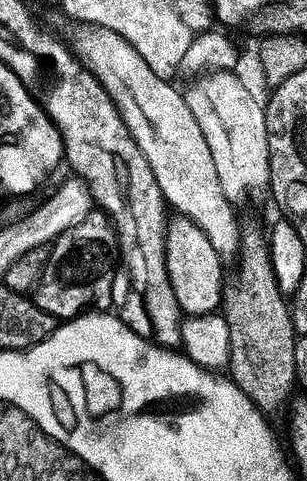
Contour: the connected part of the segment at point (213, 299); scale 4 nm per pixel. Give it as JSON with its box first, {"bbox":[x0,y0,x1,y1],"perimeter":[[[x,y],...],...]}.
{"bbox":[166,218,224,316],"perimeter":[[[184,218],[174,219],[166,229],[168,278],[184,315],[210,316],[218,313],[224,303],[223,258],[211,246],[197,224]]]}

